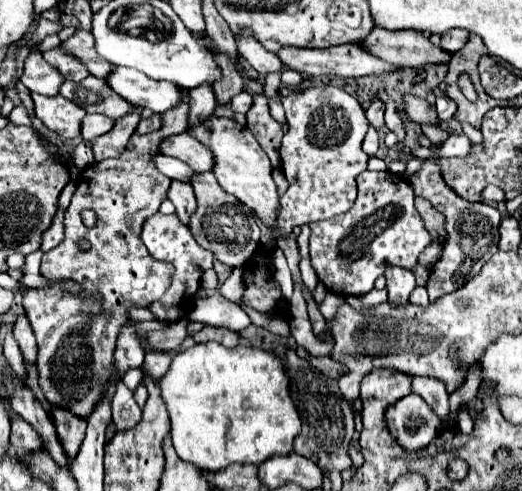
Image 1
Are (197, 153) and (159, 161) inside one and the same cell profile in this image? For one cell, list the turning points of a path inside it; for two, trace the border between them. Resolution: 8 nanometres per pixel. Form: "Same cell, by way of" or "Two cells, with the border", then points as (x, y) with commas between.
Two cells, with the border (159, 154), (164, 154), (168, 157), (179, 159), (180, 161), (186, 163), (186, 165), (189, 165), (190, 169), (193, 169), (195, 172)

